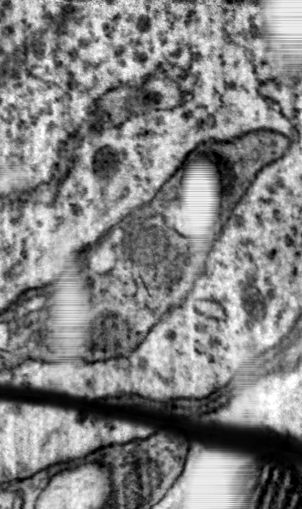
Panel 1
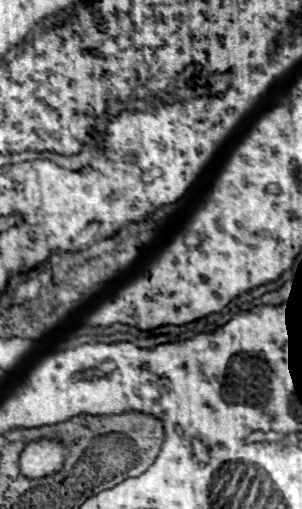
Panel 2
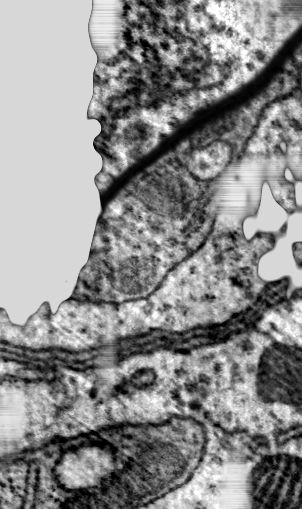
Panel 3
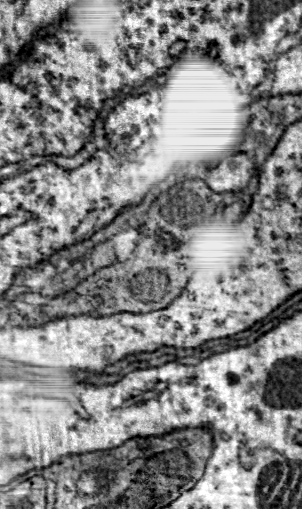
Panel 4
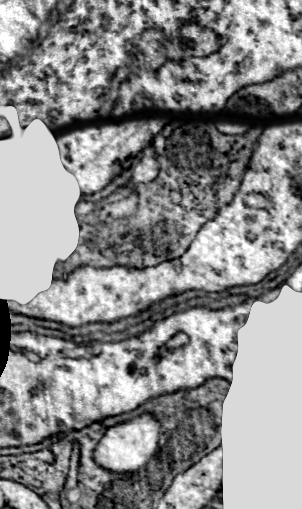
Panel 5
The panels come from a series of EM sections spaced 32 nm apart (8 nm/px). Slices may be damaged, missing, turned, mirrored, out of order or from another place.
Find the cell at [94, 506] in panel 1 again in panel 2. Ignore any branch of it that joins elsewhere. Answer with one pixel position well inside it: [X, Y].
[43, 459]

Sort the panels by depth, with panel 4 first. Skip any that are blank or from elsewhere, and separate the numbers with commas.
4, 2, 3, 5, 1

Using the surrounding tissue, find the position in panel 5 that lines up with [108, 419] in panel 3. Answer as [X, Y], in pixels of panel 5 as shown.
[149, 392]

